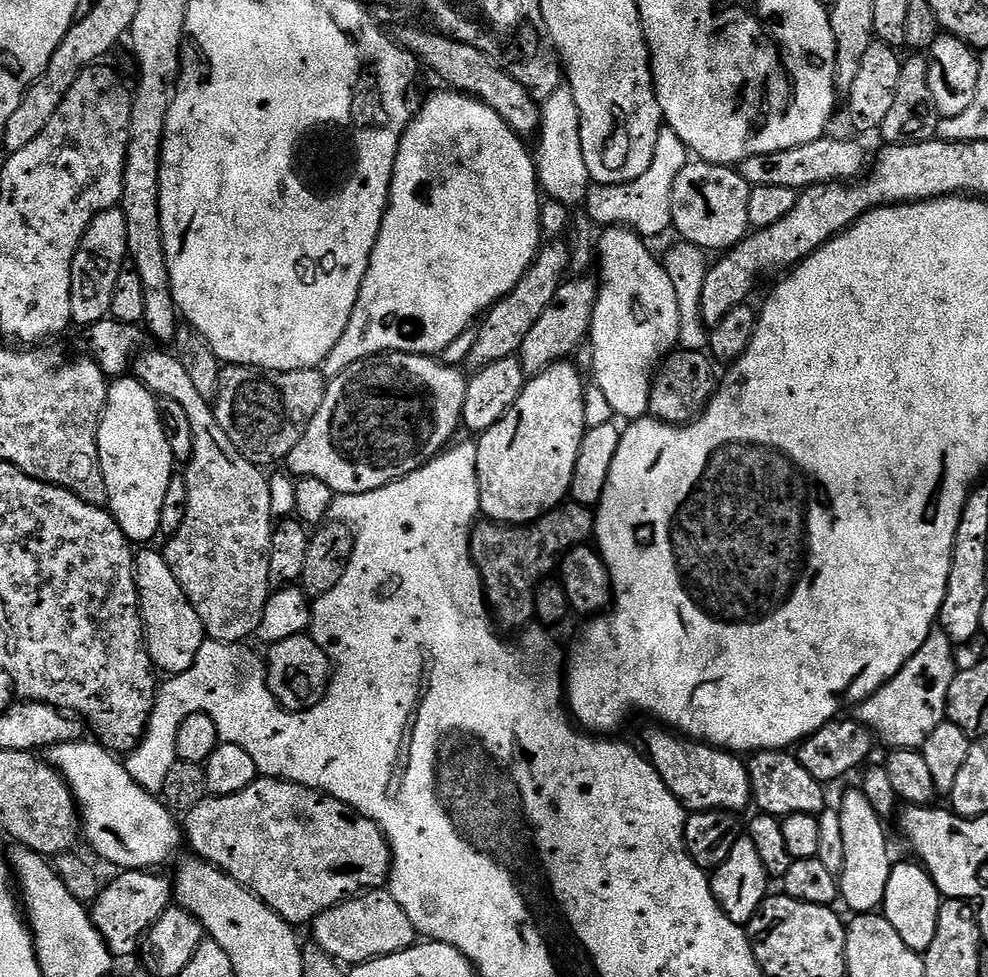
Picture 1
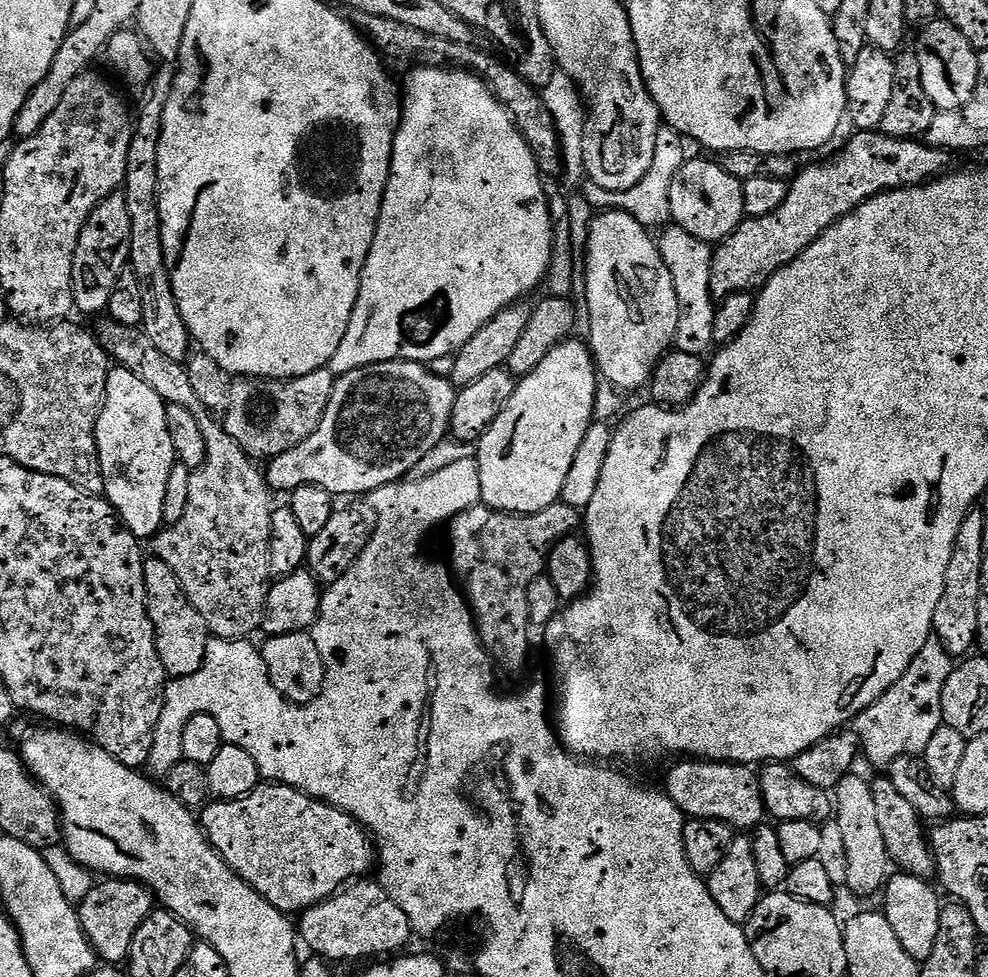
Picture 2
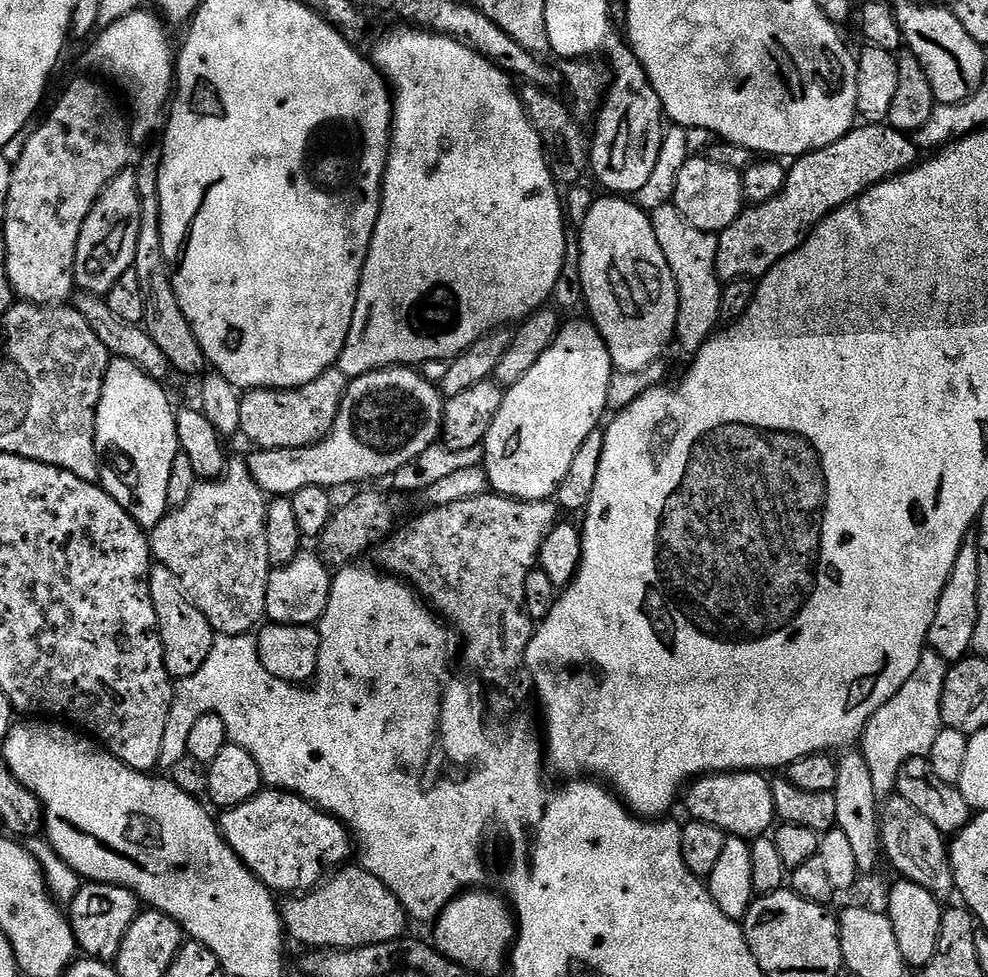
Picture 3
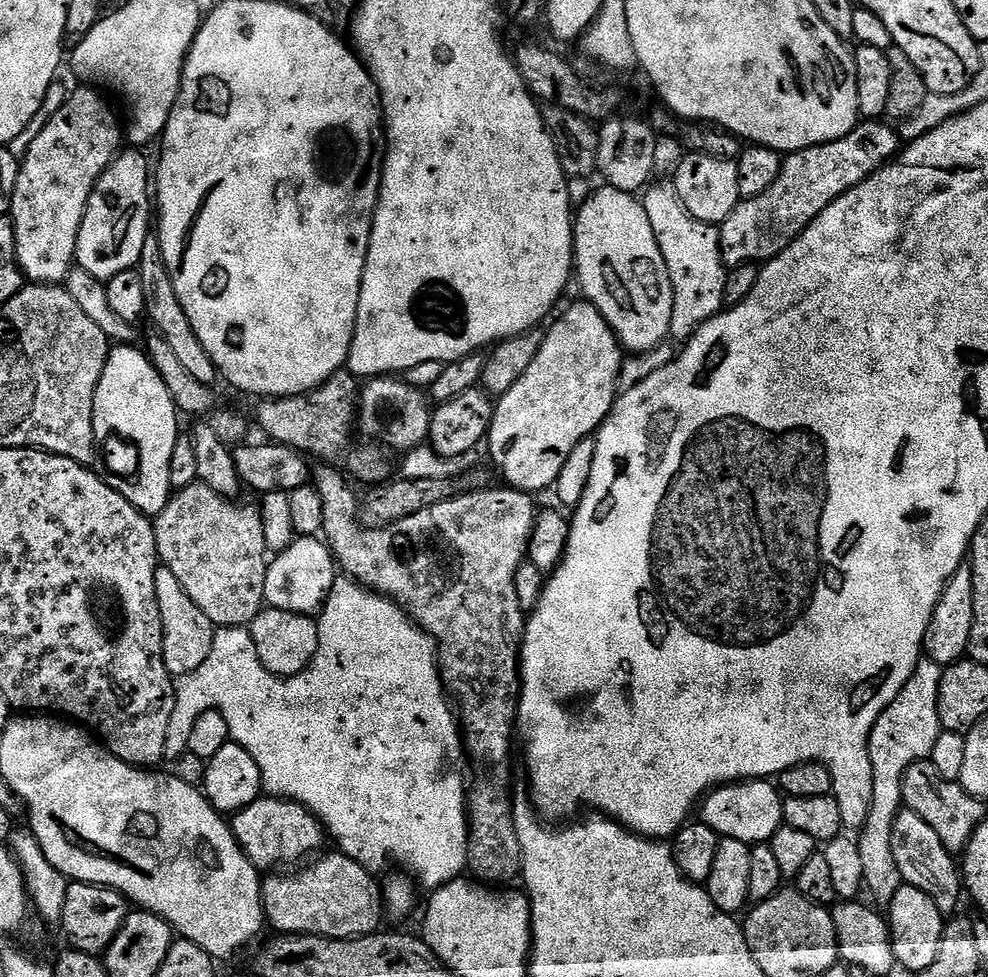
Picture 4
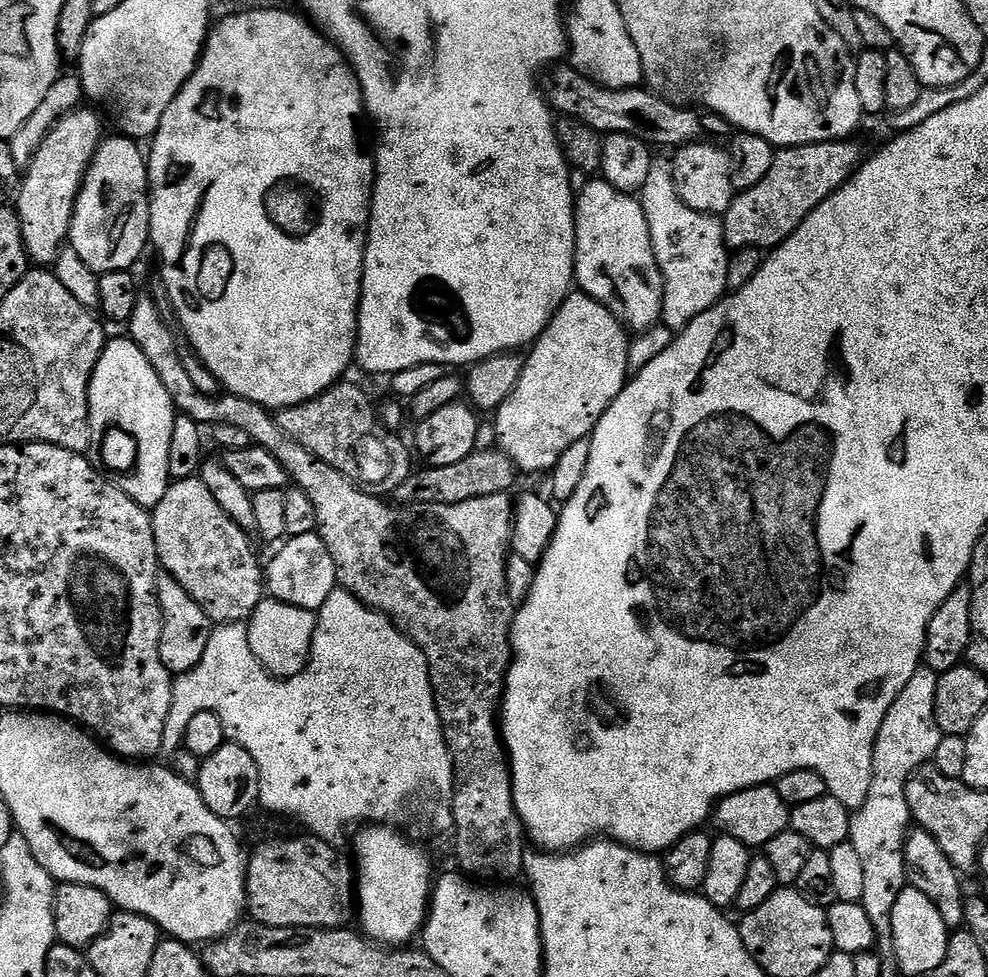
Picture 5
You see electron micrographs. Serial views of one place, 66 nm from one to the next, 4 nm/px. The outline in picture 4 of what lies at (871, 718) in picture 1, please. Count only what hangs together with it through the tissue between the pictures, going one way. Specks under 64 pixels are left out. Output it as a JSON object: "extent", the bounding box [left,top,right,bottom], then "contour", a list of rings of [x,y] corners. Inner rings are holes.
{"extent":[858,658,943,906],"contour":[[[927,658],[921,659],[910,682],[906,682],[898,698],[894,698],[894,702],[882,710],[878,722],[874,722],[874,730],[868,739],[870,766],[874,766],[874,802],[864,827],[859,829],[858,843],[862,854],[864,888],[881,906],[891,904],[894,894],[898,894],[902,886],[898,865],[894,862],[891,831],[904,803],[904,771],[931,757],[934,742],[938,742],[942,731],[938,718],[938,690],[943,673],[941,665]]]}

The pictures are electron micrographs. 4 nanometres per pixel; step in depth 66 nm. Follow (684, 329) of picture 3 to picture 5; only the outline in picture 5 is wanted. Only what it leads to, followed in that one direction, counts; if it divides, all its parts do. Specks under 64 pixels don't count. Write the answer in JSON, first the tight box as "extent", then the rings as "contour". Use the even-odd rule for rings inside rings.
{"extent":[638,159,730,334],"contour":[[[653,159],[650,174],[641,186],[638,199],[646,214],[646,226],[650,226],[650,242],[654,246],[654,258],[658,258],[658,270],[662,270],[664,279],[664,297],[662,298],[662,323],[675,334],[679,334],[698,314],[706,314],[719,300],[724,299],[728,287],[728,257],[730,249],[724,240],[724,221],[720,216],[711,216],[698,210],[690,210],[676,189],[672,177],[672,166],[667,159]]]}

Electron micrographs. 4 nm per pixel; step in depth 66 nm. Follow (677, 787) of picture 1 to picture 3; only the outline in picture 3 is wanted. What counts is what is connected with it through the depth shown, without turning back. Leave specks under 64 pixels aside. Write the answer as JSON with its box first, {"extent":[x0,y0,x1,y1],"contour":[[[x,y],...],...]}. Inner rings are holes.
{"extent":[682,770,777,841],"contour":[[[760,770],[718,772],[701,776],[687,785],[682,804],[688,807],[687,815],[691,819],[718,826],[718,830],[728,836],[741,836],[743,840],[751,841],[757,836],[765,835],[773,827],[772,820],[777,819],[772,780],[764,776],[767,775]]]}

